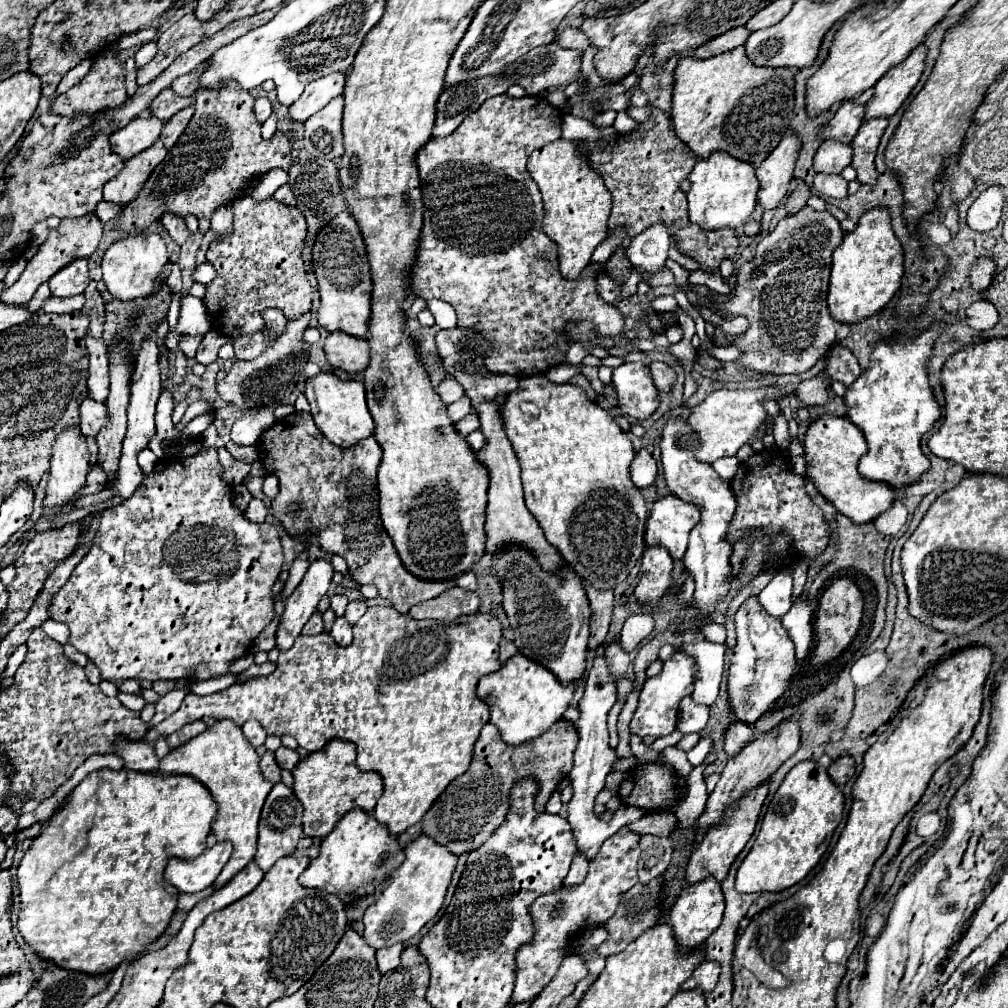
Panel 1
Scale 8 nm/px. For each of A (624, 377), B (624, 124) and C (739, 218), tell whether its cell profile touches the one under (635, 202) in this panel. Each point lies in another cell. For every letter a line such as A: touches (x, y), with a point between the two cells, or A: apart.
A: apart
B: touches (628, 131)
C: touches (702, 227)

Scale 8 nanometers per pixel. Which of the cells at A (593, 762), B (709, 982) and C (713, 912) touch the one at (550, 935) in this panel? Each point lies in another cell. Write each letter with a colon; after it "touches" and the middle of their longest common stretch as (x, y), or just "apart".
A: touches (606, 841)
B: apart
C: apart

